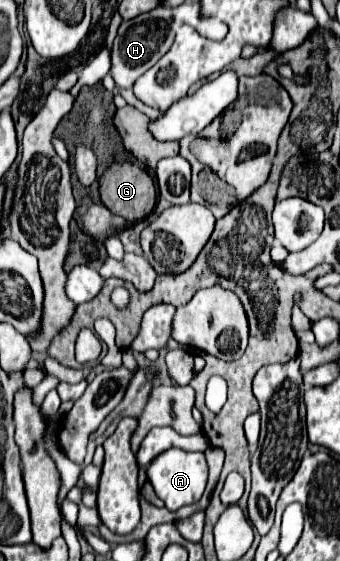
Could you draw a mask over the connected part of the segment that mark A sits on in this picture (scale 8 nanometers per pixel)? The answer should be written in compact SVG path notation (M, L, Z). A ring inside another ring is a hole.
M168 448L166 452L158 454L150 466L146 468L148 480L152 482L156 496L160 500L164 500L168 510L178 510L186 504L198 502L204 494L206 488L206 480L208 480L208 464L202 452L186 452L180 448Z

